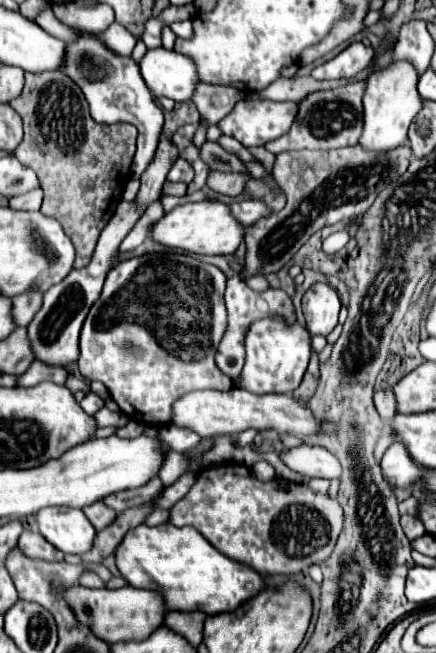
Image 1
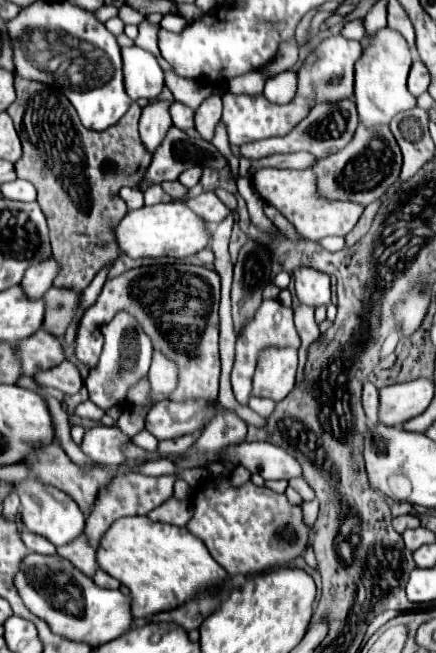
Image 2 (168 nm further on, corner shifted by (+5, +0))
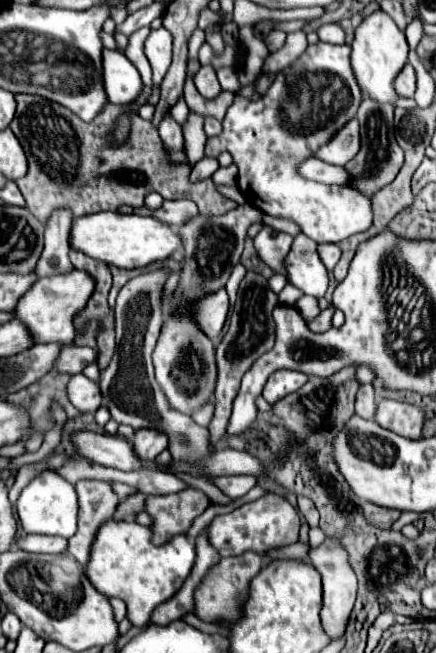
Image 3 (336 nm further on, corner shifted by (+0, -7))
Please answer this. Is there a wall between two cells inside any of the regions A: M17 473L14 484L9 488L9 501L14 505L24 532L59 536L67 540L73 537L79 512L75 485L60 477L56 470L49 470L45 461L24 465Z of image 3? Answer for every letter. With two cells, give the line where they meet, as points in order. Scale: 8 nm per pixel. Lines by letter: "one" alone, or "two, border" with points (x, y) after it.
A: two, border (47, 468), (38, 472), (21, 489), (14, 505)

